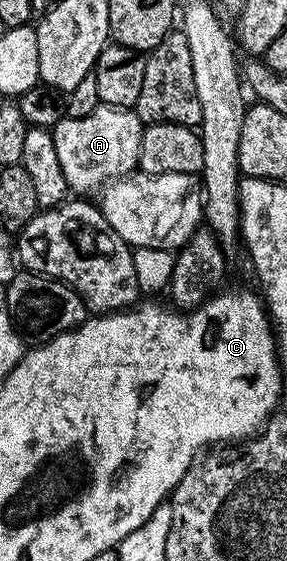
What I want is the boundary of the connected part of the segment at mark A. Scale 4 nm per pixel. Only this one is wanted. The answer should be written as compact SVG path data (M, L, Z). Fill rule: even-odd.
M100 103L89 115L84 117L68 117L64 115L53 130L53 143L57 143L57 160L61 163L61 172L65 175L68 190L75 195L91 195L95 188L106 186L108 181L126 177L136 172L139 163L141 135L145 126L134 111L115 109L112 105Z

